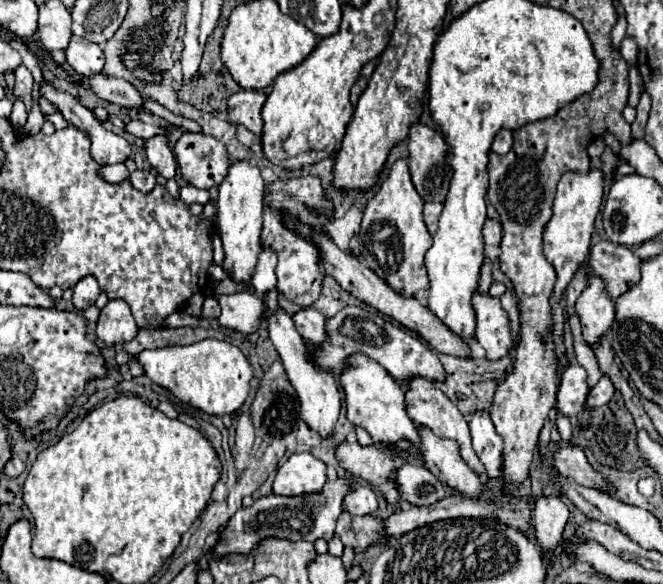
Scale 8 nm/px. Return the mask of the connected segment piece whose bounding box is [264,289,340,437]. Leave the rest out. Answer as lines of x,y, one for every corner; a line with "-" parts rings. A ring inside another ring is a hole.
270,289
268,293
264,293
264,317
268,323
268,333
270,333
270,341
274,343
276,351
280,353
280,359
286,367
288,379
292,383
292,387
296,389
296,395
300,399
302,405
302,419
320,433
320,437
328,437
334,431
334,425
338,421
338,413
340,413
340,393
336,387
334,377
328,371
322,371
318,365
314,365
308,357
308,347
304,343
304,339
296,333
294,329
294,321
292,317
278,305
278,289

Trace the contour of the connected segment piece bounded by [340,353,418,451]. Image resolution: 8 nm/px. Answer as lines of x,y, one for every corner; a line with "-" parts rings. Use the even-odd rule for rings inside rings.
362,353
350,355
344,361
340,385
342,385
344,397
346,397
348,421
358,427
364,427
372,435
374,441
382,441
392,451
394,451
394,443
400,439
408,439
408,441
418,443
416,427
406,413
402,385
398,385
388,375
388,371
382,365
378,365
374,359
370,359
368,355
362,355

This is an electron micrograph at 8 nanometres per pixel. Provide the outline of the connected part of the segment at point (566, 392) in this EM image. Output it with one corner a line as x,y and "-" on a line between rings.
570,363
560,377
558,393
556,393
556,409
564,417
574,417
584,409
586,395
588,395
588,381
586,371
578,363

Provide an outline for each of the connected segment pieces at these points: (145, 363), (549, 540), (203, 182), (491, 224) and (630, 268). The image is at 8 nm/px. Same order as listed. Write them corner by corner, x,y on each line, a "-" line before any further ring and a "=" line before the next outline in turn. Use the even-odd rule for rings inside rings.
204,339
192,345
168,345
160,349
144,349
134,357
152,383
168,389
182,403
202,409
208,415
236,413
248,397
252,367
242,351
228,341
=
542,495
536,499
536,539
542,549
554,551
562,541
560,535
568,521
568,507
562,503
560,495
=
182,133
174,147
174,157
182,177
200,189
216,189
228,173
226,147
202,133
=
486,219
482,233
484,233
484,243
488,243
488,245
500,245
500,241
502,241
502,225
498,221
=
600,241
590,251
590,269
604,279
606,291
612,299
624,295
630,283
640,281
642,259
636,257
628,247
614,245
610,241

